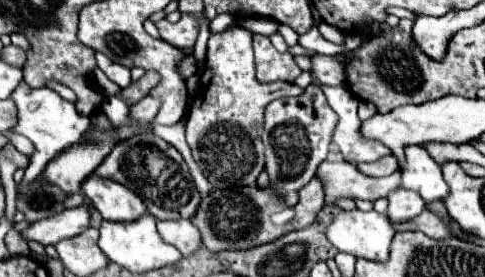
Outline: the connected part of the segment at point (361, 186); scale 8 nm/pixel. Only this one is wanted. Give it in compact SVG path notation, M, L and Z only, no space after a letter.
M345 160L321 162L317 178L323 182L325 204L335 204L341 198L359 198L375 202L377 198L387 198L389 192L401 186L401 170L385 178L369 178Z

